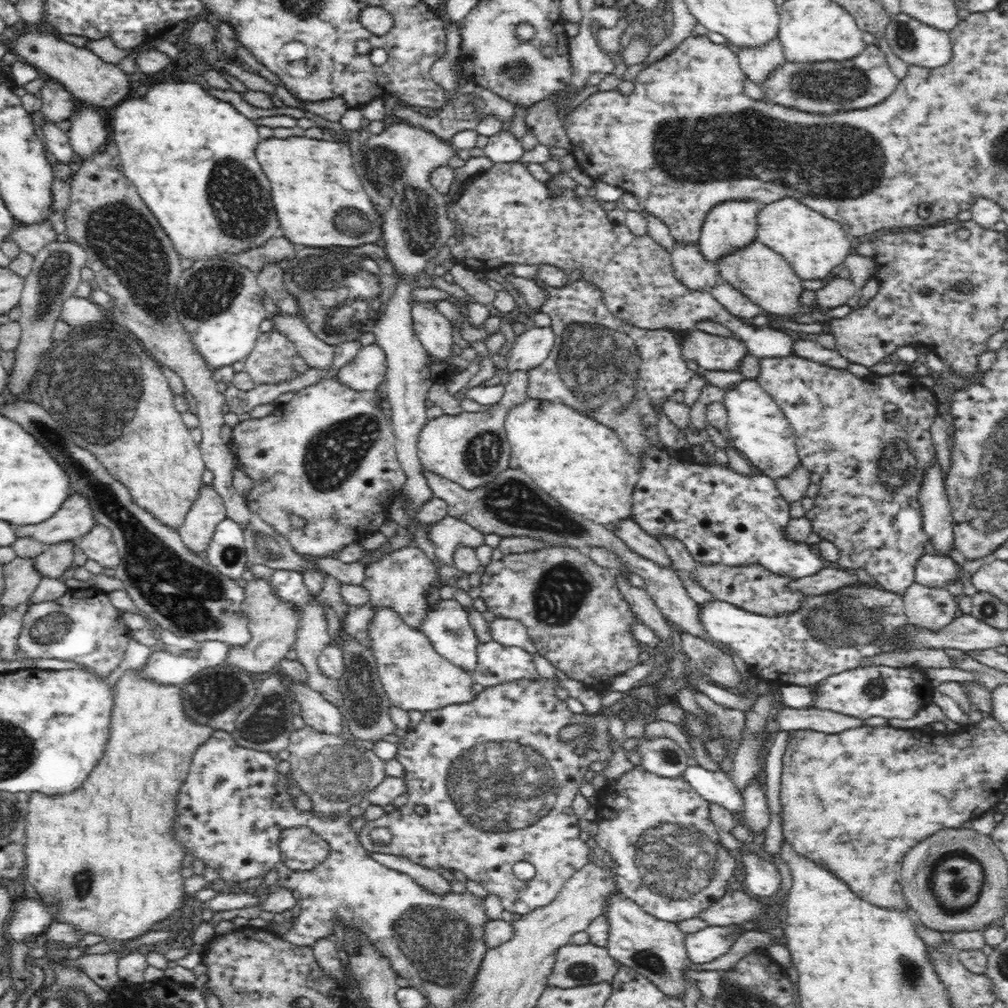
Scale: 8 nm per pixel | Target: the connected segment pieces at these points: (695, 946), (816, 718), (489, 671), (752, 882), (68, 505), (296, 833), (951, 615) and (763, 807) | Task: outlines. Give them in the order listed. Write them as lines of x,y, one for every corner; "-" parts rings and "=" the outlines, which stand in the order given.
742,925
710,926
692,934
685,934
688,960
702,964
724,956
746,932
=
780,708
773,718
784,731
813,730
816,733
840,734
843,730
864,726
864,720
831,710
=
494,640
476,646
476,667
472,674
474,682
485,687
516,678
538,678
532,653
=
731,851
736,861
744,864
743,889
751,895
775,896
781,890
781,875
770,861
756,857
754,853
=
72,493
53,518
30,526
15,526
16,537
31,537
43,545
76,541
98,523
94,521
90,501
80,493
=
308,827
283,830
279,847
282,861
290,870
312,870
330,854
328,843
=
912,584
903,602
909,624
930,631
942,630
959,616
959,606
948,590
=
754,776
742,793
746,809
743,810
739,822
747,825
749,830
752,830
752,834
765,832
770,810
768,809
767,796
764,793
764,785
757,776

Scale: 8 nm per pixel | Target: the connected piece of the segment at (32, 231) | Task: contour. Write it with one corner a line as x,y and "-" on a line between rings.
46,219
42,224
20,226
12,231
10,239
13,240
21,251
30,253
35,257
48,243
58,240
58,236
50,227
50,221

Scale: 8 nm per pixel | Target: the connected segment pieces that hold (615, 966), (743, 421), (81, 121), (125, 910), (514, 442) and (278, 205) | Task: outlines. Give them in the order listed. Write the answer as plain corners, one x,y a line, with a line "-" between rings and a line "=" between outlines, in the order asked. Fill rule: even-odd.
591,942
567,944
555,954
555,965
547,976
547,988
574,988
594,983
610,983
622,964
609,955
606,947
=
746,379
738,383
736,388
727,390
723,398
727,410
728,443
740,454
767,473
774,480
787,477
801,464
795,445
795,432
778,403
768,394
757,380
=
79,104
71,117
72,125
67,131
71,147
83,160
96,154
98,148
111,138
106,135
108,130
102,116
94,109
86,104
=
132,670
132,672
124,673
120,677
120,682
114,688
116,688
116,698
114,698
114,708
111,711
110,742
106,746
106,752
104,752
102,760
92,770
88,780
78,790
74,790
70,794
45,795
32,793
24,806
26,811
24,845
27,858
24,874
25,886
38,894
46,894
46,898
62,898
62,906
66,906
66,910
62,910
62,923
72,925
75,934
82,938
86,934
96,933
108,943
114,941
126,942
142,936
146,931
151,930
154,925
166,921
168,917
172,917
176,911
180,911
184,906
187,894
185,894
183,885
185,879
182,877
182,868
187,861
183,853
183,845
179,844
179,841
175,840
173,836
172,822
176,817
175,808
178,806
178,793
186,780
193,754
215,731
213,727
194,724
184,715
182,697
180,697
180,689
177,685
162,685
154,682
153,679
146,678
146,676
145,678
138,678
=
532,398
509,410
505,429
510,452
518,460
518,468
564,508
596,524
606,525
630,518
633,490
638,480
637,460
614,429
594,422
590,416
584,416
564,402
=
304,136
261,140
256,147
258,162
272,184
272,202
282,234
304,252
343,247
353,249
379,239
379,213
358,180
350,146
343,142
-
278,186
284,192
278,192

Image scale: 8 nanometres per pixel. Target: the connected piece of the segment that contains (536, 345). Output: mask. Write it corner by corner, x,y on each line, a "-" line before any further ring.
533,327
515,338
506,359
508,370
528,371
542,364
555,345
555,334
551,327

